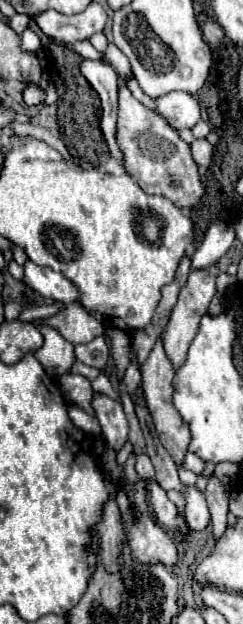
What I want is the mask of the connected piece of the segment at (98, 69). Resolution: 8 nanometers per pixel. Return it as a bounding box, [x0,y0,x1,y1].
[80,60,124,164]

